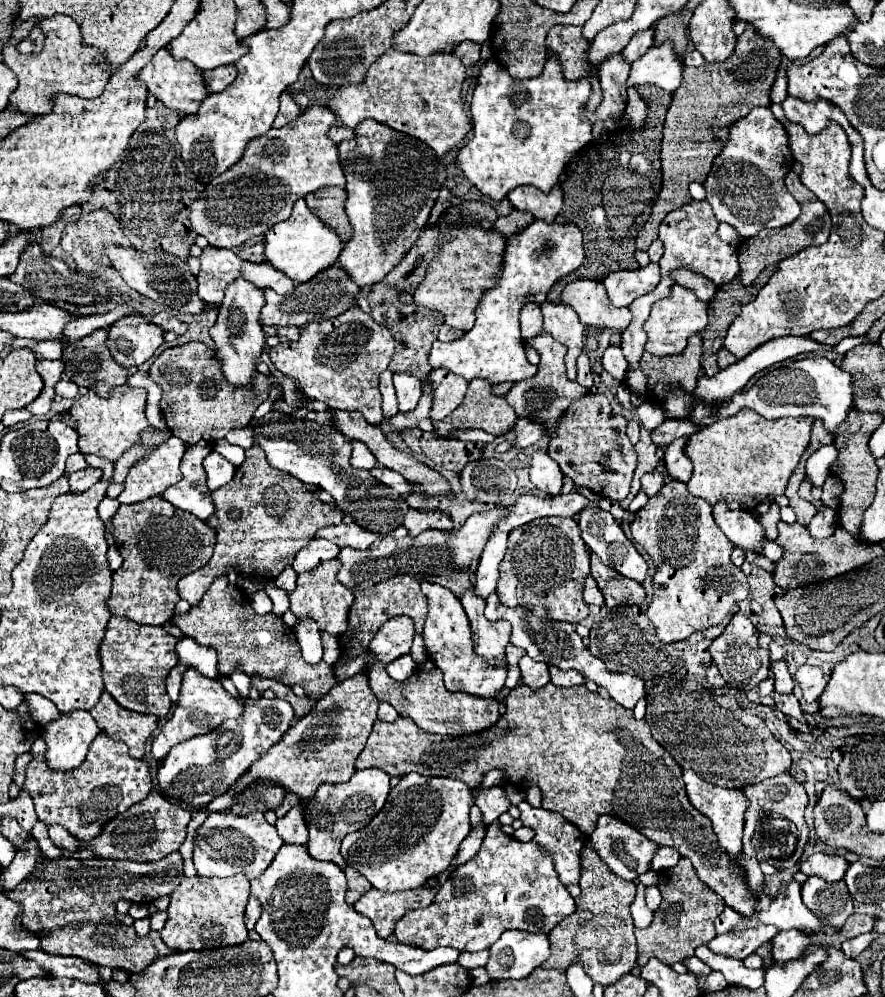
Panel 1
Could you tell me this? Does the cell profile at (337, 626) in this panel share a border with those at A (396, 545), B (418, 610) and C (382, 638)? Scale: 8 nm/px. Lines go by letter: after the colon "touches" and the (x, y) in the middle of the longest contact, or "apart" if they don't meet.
A: touches (339, 580)
B: touches (347, 614)
C: apart

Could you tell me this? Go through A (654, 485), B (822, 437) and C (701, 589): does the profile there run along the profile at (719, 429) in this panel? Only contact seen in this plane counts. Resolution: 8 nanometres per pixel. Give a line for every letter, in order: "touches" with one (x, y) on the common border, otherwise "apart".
A: apart
B: touches (810, 438)
C: touches (698, 496)

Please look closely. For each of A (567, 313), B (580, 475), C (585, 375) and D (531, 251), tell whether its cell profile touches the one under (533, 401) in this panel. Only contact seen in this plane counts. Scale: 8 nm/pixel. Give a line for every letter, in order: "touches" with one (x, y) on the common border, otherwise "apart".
A: touches (564, 353)
B: touches (565, 410)
C: touches (582, 386)
D: touches (527, 378)

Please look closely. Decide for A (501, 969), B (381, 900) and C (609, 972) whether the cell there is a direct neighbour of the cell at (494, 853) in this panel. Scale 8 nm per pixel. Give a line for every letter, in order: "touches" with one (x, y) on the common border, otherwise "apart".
A: touches (517, 929)
B: touches (426, 906)
C: touches (565, 917)

